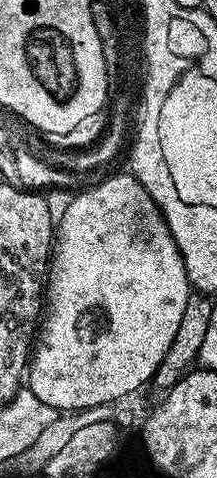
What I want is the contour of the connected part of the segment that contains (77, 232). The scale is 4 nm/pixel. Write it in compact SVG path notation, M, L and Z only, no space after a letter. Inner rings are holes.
M133 174L114 175L103 183L87 186L79 190L74 200L66 207L66 212L60 215L56 223L56 238L52 244L52 258L48 268L48 286L44 291L44 318L40 323L40 330L36 335L36 346L32 351L32 358L28 364L28 388L32 393L50 405L59 413L71 413L98 406L104 402L117 404L125 395L141 389L145 383L153 380L154 374L161 361L164 360L168 347L173 342L176 331L180 328L180 321L185 311L185 306L192 294L190 278L186 275L186 266L182 254L172 233L170 226L162 215L162 210L152 201L152 197L140 185Z

